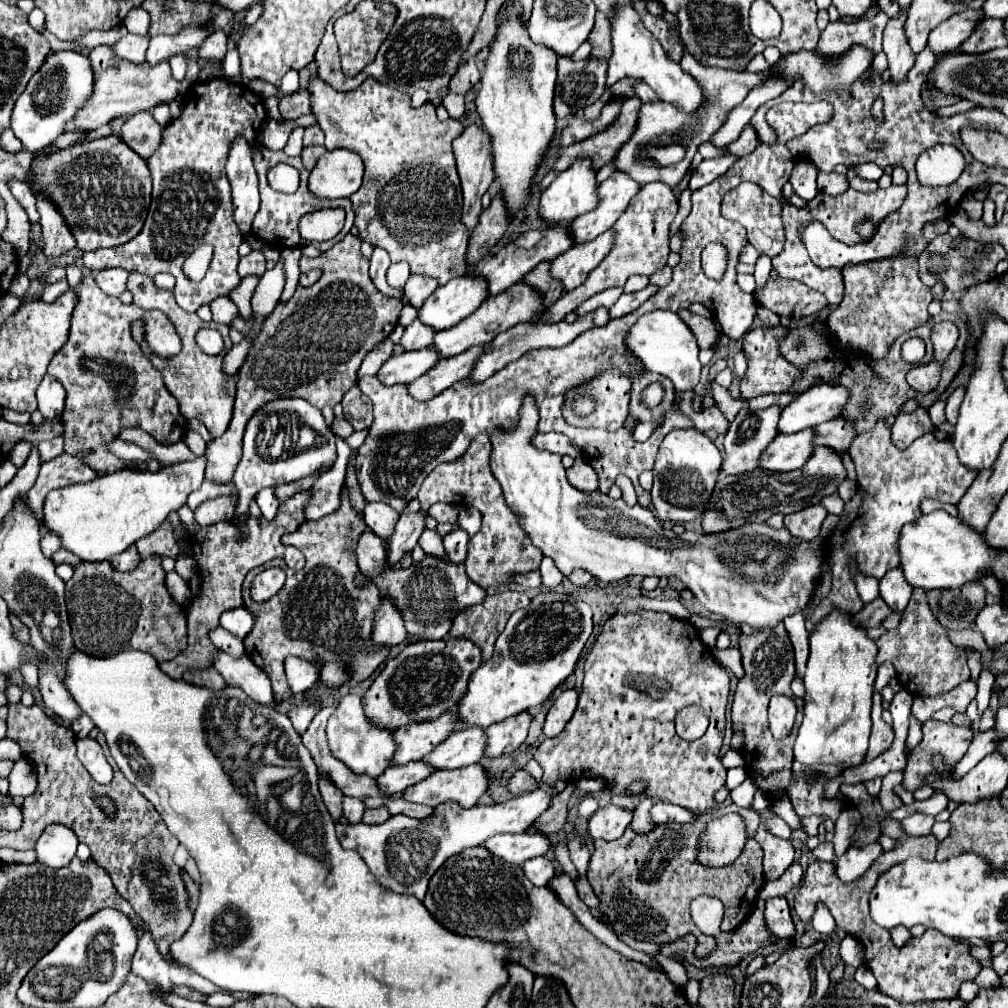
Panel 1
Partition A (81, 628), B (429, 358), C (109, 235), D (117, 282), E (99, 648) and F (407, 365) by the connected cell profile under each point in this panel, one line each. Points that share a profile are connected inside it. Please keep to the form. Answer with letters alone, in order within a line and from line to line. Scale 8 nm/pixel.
A E
B F
C
D

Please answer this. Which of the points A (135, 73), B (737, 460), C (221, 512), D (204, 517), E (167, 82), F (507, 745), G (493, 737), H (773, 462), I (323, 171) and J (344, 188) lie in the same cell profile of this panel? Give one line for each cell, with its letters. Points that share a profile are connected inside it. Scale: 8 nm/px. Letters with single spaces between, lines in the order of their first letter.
A E
B
C D
F G
H
I J

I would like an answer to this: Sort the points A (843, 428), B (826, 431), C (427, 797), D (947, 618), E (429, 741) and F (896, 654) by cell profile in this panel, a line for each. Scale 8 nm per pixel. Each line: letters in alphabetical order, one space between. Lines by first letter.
A B
C
D
E
F

